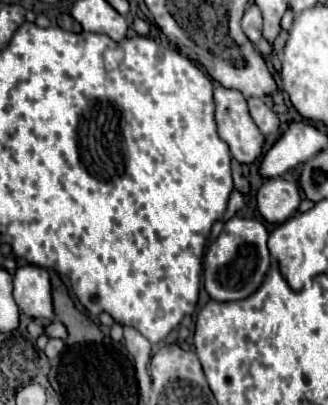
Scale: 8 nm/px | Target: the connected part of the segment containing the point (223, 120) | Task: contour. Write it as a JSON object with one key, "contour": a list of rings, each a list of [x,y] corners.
{"contour":[[[214,87],[218,135],[228,143],[232,157],[238,163],[254,163],[262,155],[264,135],[248,113],[248,103],[240,91]]]}

